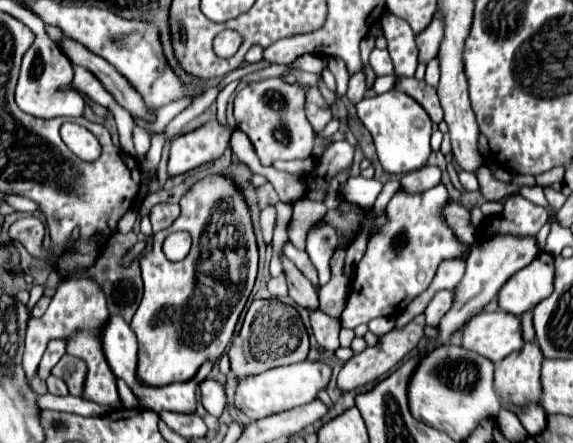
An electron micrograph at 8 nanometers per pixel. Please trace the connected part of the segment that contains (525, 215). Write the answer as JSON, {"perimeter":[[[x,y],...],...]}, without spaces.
{"perimeter":[[[512,194],[506,198],[502,214],[484,218],[484,222],[480,224],[480,242],[486,242],[502,234],[536,236],[546,222],[548,222],[546,208],[532,204],[520,194]]]}

